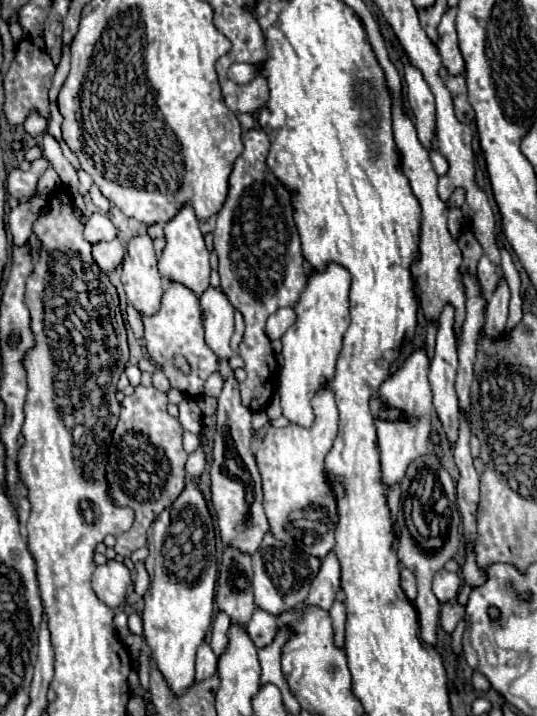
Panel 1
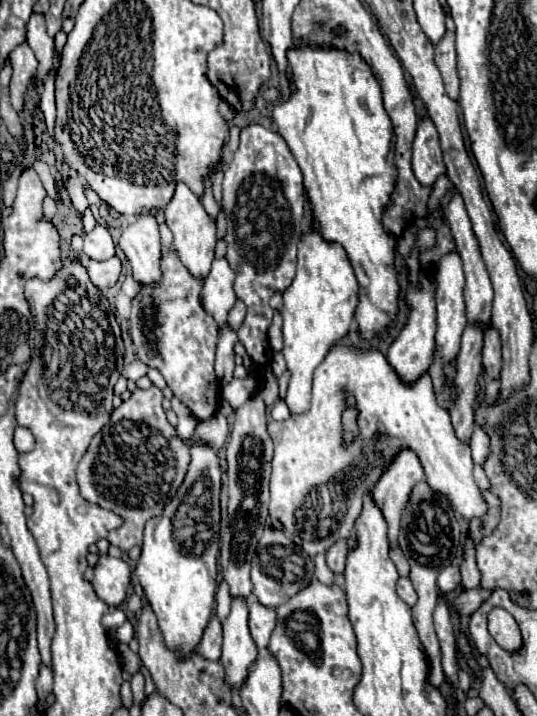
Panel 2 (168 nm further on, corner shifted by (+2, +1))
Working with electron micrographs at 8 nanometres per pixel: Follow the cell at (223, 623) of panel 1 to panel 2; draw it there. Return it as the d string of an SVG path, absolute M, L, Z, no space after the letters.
M226 581L220 583L218 593L216 593L216 615L220 617L220 621L224 621L230 613L230 587L226 587Z

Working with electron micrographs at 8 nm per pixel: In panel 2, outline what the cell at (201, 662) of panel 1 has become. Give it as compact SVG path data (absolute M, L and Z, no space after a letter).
M214 613L206 631L204 631L204 635L202 635L198 651L210 661L218 661L220 655L222 655L220 649L222 649L222 623L220 623L218 615Z

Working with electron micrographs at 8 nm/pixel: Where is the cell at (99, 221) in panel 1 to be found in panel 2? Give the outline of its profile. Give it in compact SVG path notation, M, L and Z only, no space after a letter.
M96 225L88 235L84 235L84 253L90 259L98 259L98 261L106 261L114 257L114 241L106 227Z

